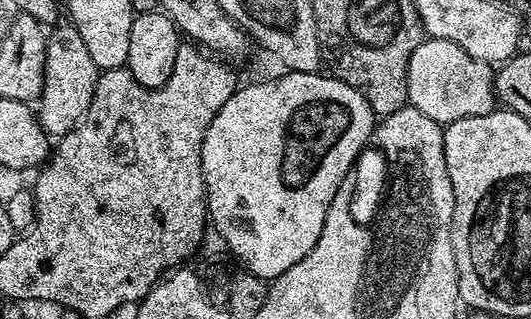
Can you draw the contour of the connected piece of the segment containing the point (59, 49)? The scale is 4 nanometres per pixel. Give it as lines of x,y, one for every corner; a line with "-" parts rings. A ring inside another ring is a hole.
70,23
57,26
52,31
51,38
45,41
45,46
45,75
43,92
37,98
37,116
43,130
52,138
58,139
83,120
87,106
91,104
95,94
101,71
89,56
89,47
85,47
85,39
81,39
75,26

